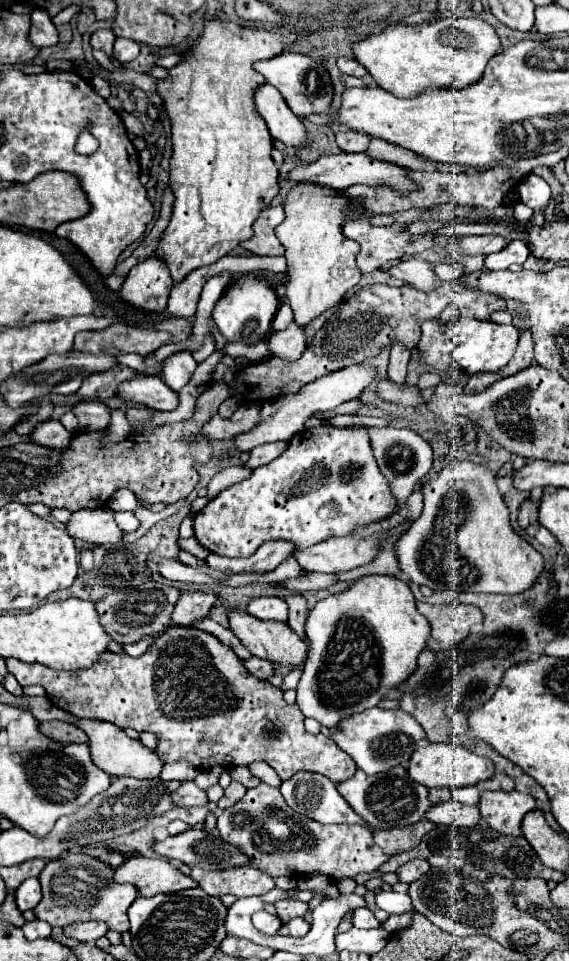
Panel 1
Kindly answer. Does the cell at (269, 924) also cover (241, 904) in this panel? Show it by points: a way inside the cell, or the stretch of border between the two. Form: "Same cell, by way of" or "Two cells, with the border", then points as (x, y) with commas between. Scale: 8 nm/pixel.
Two cells, with the border (264, 910), (254, 913), (254, 916), (252, 917), (252, 923), (254, 924), (254, 927), (257, 929), (257, 932), (262, 932), (263, 934), (271, 936)

